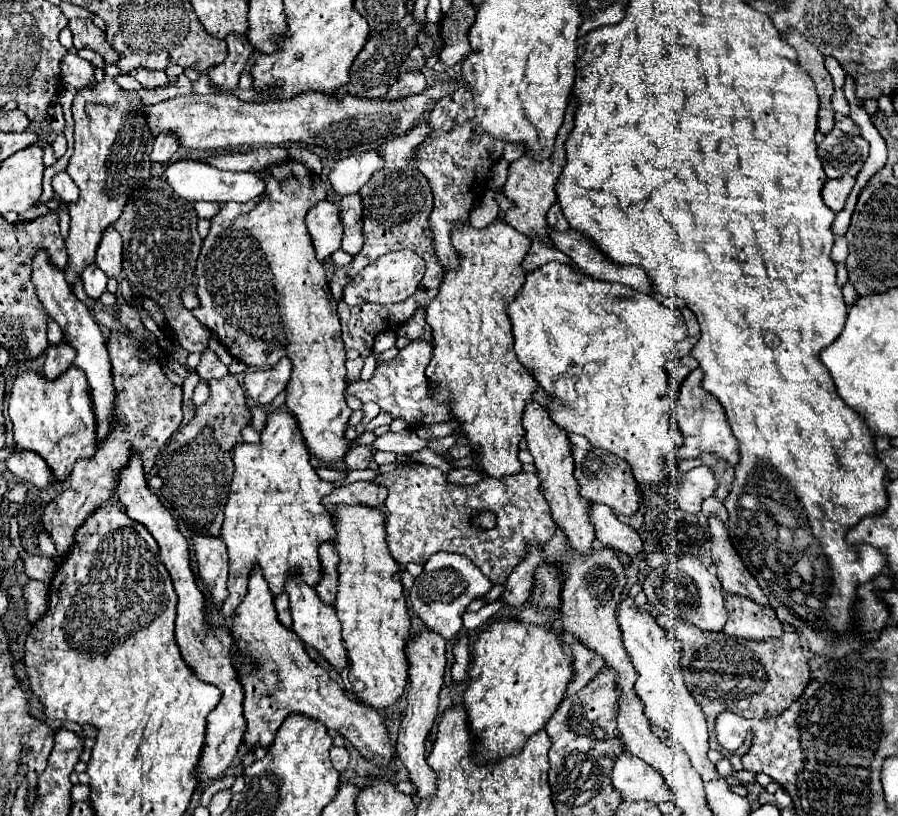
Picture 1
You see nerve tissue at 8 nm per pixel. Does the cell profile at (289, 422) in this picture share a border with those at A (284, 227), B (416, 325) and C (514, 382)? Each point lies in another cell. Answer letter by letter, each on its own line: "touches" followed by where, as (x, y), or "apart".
A: touches (298, 428)
B: apart
C: apart

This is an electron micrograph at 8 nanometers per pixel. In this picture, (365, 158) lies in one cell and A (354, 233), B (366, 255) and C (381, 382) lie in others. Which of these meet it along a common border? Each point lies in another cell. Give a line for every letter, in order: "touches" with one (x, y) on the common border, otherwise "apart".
A: touches (350, 193)
B: touches (377, 170)
C: apart

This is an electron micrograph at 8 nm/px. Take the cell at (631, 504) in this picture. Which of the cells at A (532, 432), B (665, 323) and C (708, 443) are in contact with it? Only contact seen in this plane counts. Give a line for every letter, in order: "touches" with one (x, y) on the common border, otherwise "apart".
A: touches (573, 472)
B: touches (611, 453)
C: apart

